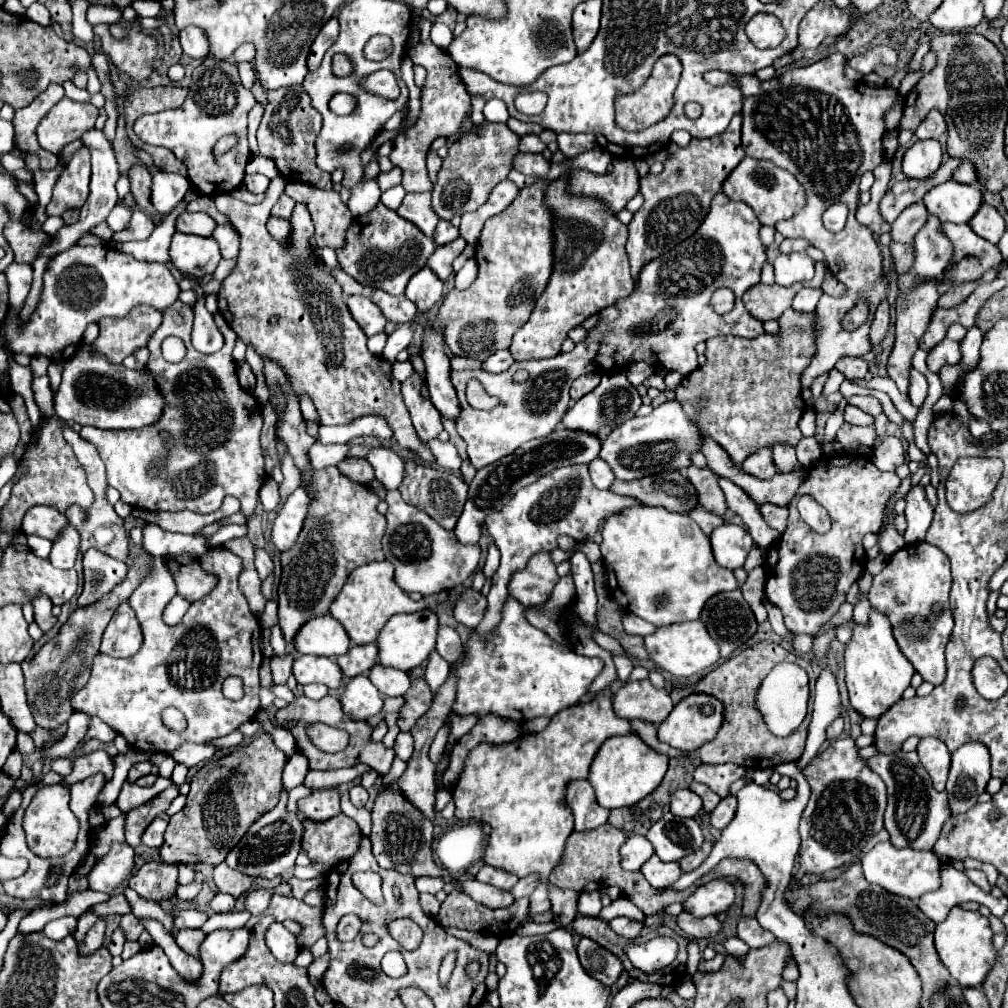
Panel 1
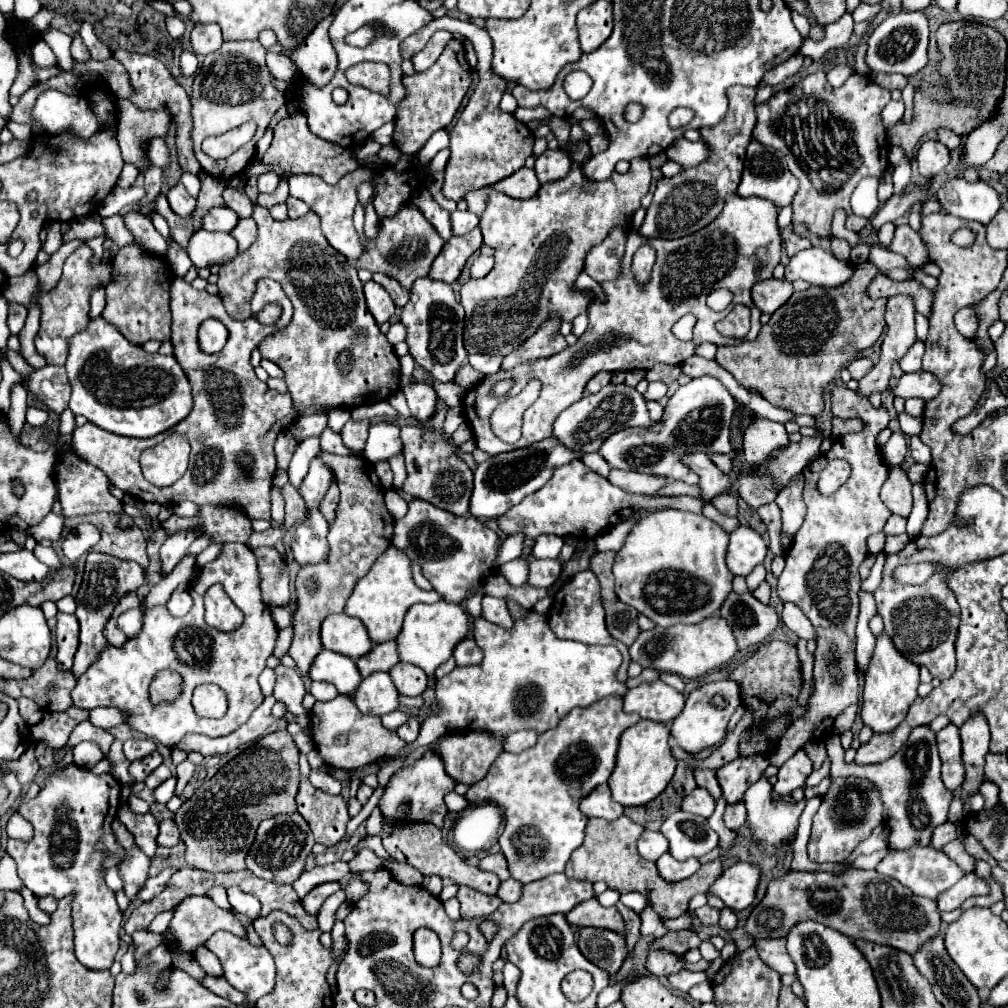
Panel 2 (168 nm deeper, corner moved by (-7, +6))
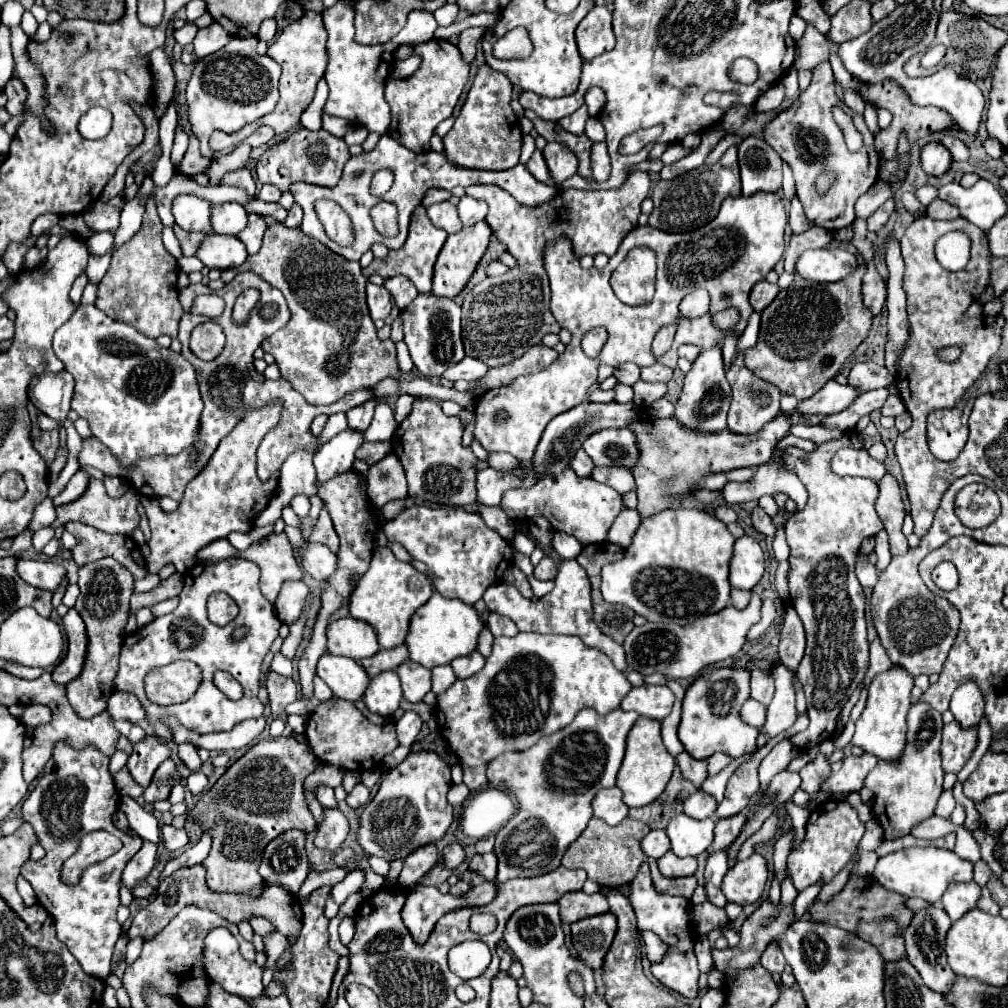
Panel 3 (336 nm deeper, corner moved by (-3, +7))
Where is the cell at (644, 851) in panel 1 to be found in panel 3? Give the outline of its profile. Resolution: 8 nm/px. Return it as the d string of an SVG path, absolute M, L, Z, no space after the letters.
M650 831L642 841L640 841L642 849L646 851L648 857L652 859L660 859L666 851L670 851L670 843L668 843L668 835L666 831Z

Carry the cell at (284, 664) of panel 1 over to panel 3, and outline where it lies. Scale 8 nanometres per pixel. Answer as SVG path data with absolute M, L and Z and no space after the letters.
M276 671L268 673L266 689L268 689L268 695L270 695L272 715L284 713L284 707L298 699L298 685L296 685L296 681L292 677L284 677L284 675L276 673Z

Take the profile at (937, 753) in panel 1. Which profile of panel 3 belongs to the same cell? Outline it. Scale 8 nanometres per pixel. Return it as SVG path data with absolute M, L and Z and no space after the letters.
M956 721L944 725L942 731L942 769L944 773L958 773L962 765L970 759L976 747L976 729L964 731Z

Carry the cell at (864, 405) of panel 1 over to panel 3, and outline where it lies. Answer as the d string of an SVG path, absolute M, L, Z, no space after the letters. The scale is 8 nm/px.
M846 431L840 439L818 445L814 453L804 453L798 447L788 449L788 463L808 489L808 503L804 511L794 513L786 523L786 541L790 547L790 599L792 607L804 623L808 641L806 655L798 667L798 677L804 685L810 725L806 731L790 737L792 743L802 751L818 745L826 739L826 735L834 735L836 719L844 703L854 693L856 685L864 679L868 669L868 641L864 621L866 599L862 585L856 579L856 559L862 539L876 535L884 529L884 525L874 511L878 483L868 477L838 477L830 471L830 459L842 447L864 449L860 431Z

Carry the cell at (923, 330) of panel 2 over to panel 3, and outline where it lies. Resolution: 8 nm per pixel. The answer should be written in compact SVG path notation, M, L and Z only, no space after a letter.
M816 249L804 251L796 263L796 273L802 279L818 281L818 283L832 283L840 281L858 267L856 255L844 249Z

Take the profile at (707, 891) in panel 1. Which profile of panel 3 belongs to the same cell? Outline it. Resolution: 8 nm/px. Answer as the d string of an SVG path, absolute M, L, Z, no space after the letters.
M754 853L746 861L740 861L728 869L722 881L722 893L726 895L728 903L738 903L744 907L762 897L766 879L768 879L766 859Z

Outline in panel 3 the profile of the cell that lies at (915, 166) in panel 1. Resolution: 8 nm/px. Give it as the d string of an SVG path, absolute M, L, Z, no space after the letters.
M938 141L926 143L920 151L920 165L922 165L924 173L928 173L928 175L946 173L950 169L950 163L952 163L950 151Z

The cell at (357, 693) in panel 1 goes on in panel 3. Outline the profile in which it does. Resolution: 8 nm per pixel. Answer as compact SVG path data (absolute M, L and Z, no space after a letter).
M384 671L384 675L376 675L376 679L370 679L368 691L364 691L364 705L382 717L390 717L402 699L400 679L396 671Z

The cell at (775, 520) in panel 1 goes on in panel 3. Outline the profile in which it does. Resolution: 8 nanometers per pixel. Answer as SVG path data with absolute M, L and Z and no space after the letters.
M756 507L756 509L752 511L752 525L754 525L754 529L756 529L758 533L762 533L762 535L766 535L766 537L770 537L770 539L772 539L774 533L776 533L770 517L766 515L766 511L764 511L762 507Z

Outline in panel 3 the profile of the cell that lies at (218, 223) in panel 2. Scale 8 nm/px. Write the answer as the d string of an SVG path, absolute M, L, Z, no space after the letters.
M222 203L222 205L212 207L210 221L212 221L214 233L238 235L246 227L248 213L238 203Z

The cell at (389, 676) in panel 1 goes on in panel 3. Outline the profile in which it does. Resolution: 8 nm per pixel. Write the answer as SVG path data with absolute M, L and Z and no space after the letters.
M406 659L398 669L396 669L400 683L402 683L402 693L404 699L418 703L422 697L430 691L430 671L420 667L418 663Z

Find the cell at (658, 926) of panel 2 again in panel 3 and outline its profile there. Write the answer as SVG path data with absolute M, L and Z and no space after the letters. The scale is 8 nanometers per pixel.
M642 863L636 879L630 883L632 885L632 895L630 895L630 903L636 911L638 917L638 931L654 931L664 943L668 943L670 951L664 957L664 961L660 965L652 965L652 975L668 989L694 999L698 995L698 977L700 977L700 969L698 969L698 961L696 955L692 951L694 941L690 941L690 937L684 931L692 931L690 927L690 919L686 915L686 905L688 899L684 897L672 897L672 895L664 895L658 893L652 885L650 879L650 869L648 863Z

